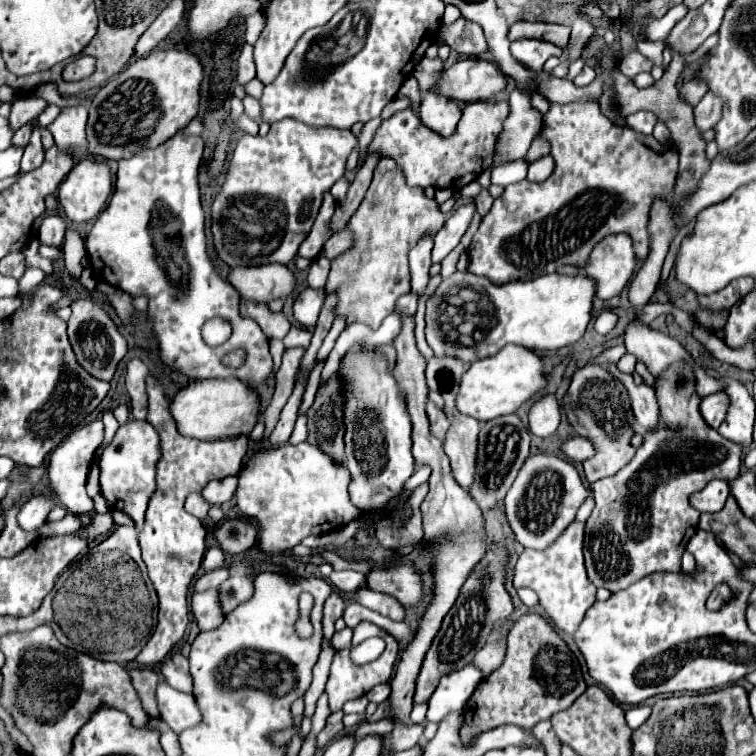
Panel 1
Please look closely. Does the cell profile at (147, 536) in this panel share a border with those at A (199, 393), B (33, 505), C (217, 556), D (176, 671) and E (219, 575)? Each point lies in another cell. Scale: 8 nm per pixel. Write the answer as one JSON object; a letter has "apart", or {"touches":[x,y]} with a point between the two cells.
{"A":{"touches":[195,437]},"B":"apart","C":{"touches":[203,555]},"D":{"touches":[166,656]},"E":{"touches":[191,584]}}

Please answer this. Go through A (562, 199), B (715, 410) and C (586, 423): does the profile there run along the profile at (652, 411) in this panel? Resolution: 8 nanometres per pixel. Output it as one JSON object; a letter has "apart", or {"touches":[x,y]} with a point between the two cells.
{"A":"apart","B":"apart","C":{"touches":[626,391]}}

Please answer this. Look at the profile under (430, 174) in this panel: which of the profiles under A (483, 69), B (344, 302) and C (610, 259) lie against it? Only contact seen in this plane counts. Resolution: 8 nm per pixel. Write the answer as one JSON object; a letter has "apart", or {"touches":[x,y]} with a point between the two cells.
{"A":{"touches":[481,100]},"B":{"touches":[402,172]},"C":"apart"}

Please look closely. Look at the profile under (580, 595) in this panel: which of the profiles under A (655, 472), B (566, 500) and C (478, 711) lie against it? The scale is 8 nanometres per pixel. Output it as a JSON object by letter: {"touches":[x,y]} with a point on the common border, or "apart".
{"A":{"touches":[583,558]},"B":{"touches":[553,543]},"C":{"touches":[551,624]}}

